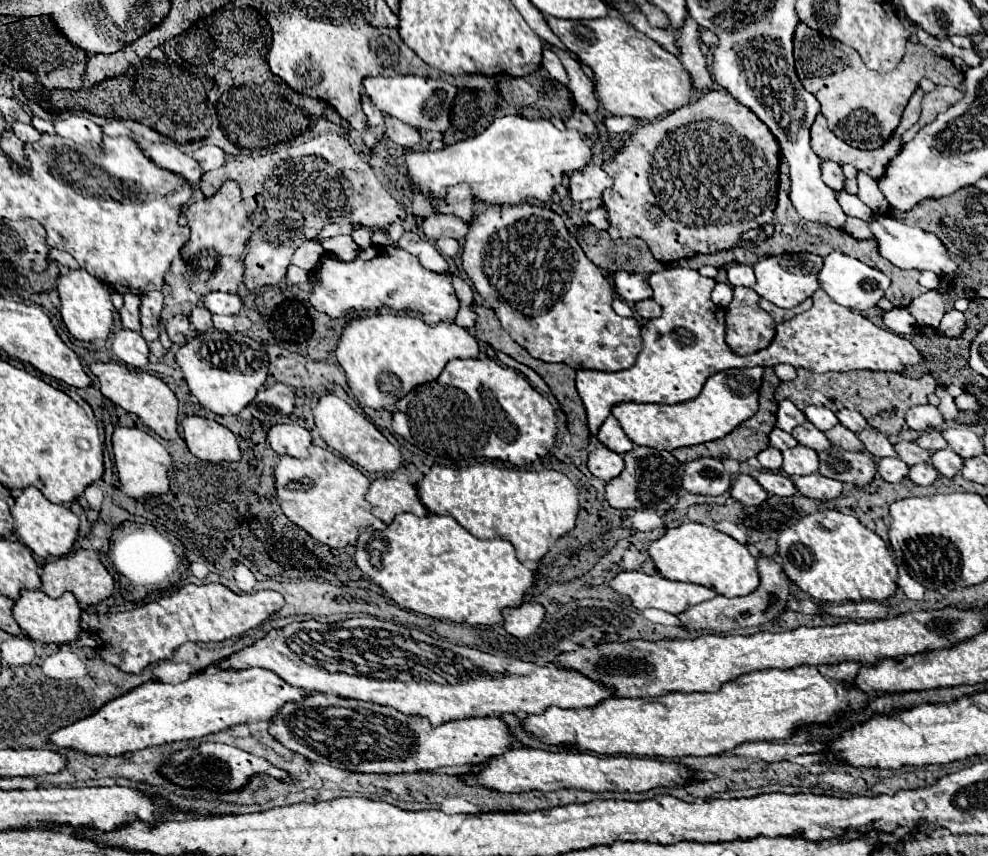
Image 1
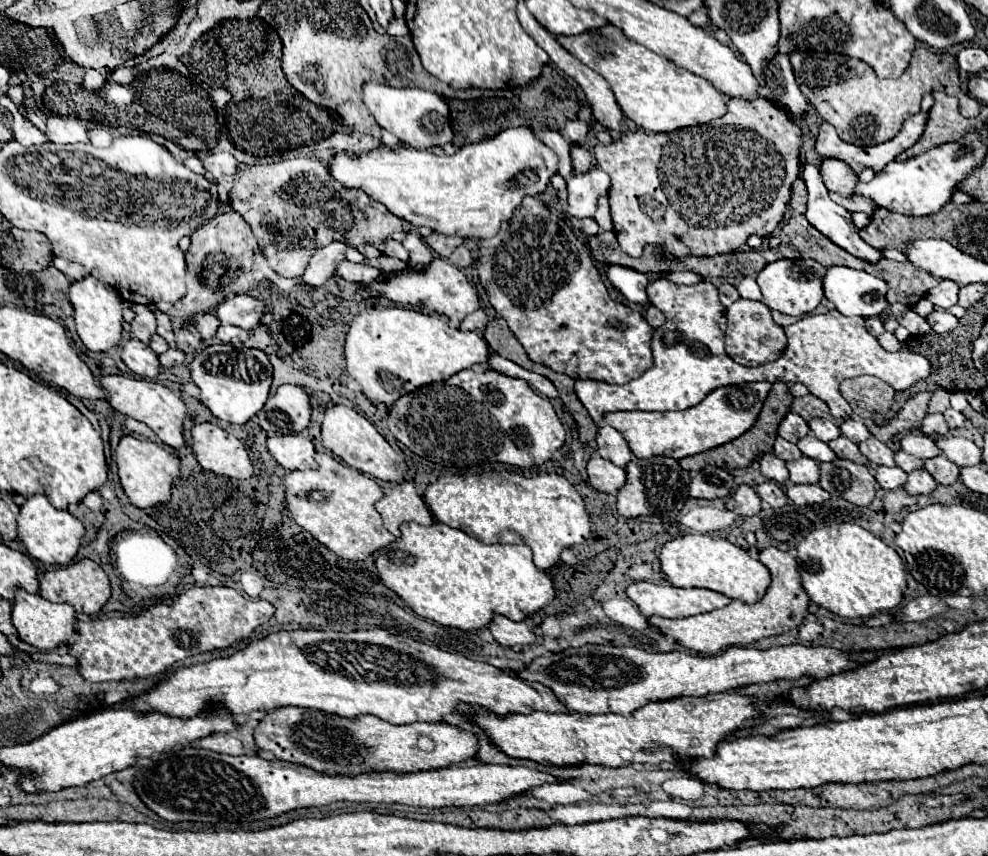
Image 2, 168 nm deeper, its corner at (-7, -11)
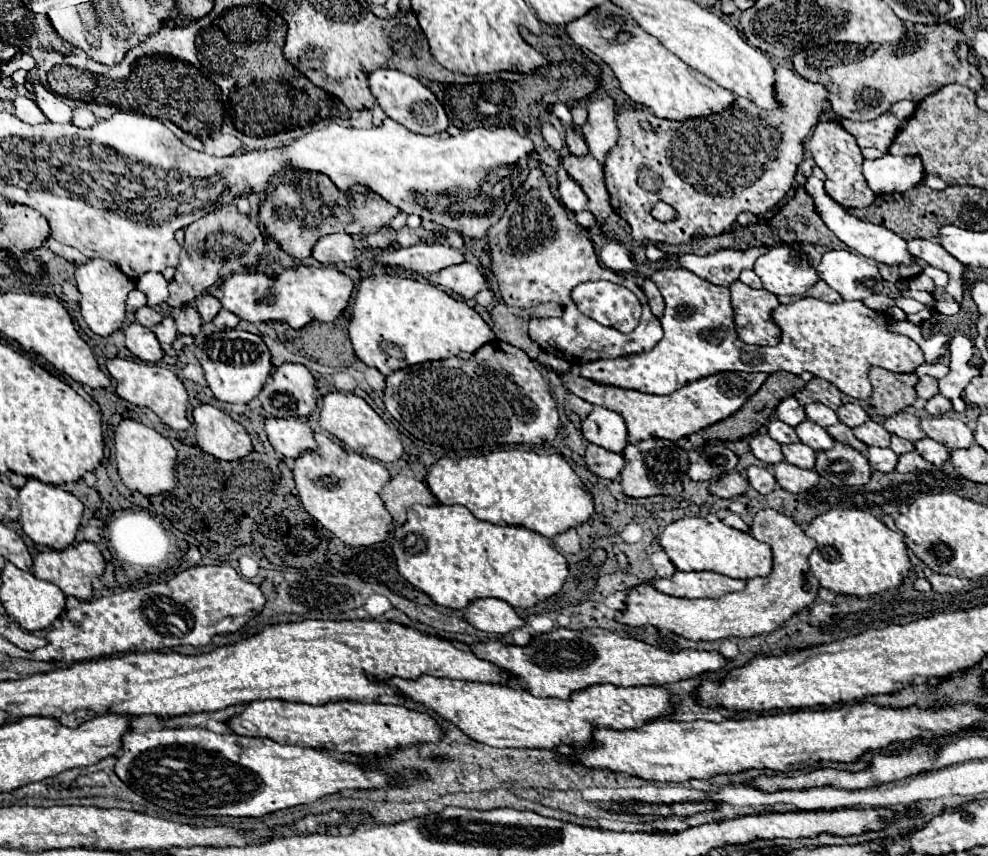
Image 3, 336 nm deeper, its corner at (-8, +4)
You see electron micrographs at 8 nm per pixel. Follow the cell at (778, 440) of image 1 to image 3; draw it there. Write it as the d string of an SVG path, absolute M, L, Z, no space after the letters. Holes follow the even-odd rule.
M773 418L773 420L767 424L767 430L769 430L769 436L771 436L773 440L777 440L779 444L791 444L791 442L799 442L797 432L795 432L795 430L793 430L789 424L785 424L785 422L777 420L777 418Z

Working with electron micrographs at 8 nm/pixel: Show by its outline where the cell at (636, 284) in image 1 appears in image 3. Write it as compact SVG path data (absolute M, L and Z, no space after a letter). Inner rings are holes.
M615 240L607 242L607 244L601 248L599 258L601 258L601 262L603 262L607 268L611 268L613 272L631 272L631 270L635 268L635 264L633 264L633 260L631 260L631 252L629 252L623 244L619 244L619 242L615 242Z

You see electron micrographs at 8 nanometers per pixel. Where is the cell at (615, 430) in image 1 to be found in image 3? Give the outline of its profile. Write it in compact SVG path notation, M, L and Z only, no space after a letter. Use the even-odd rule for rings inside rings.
M595 406L587 420L581 422L581 430L591 444L597 444L605 450L623 452L627 446L627 426L623 418L613 410Z

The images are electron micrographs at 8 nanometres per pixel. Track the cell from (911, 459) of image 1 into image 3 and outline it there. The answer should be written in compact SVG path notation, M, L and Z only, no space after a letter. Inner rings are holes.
M893 436L891 438L891 446L889 446L895 454L905 454L905 452L913 452L915 450L915 446L913 446L913 442L909 442L909 440L903 440L903 438L899 438L899 436Z

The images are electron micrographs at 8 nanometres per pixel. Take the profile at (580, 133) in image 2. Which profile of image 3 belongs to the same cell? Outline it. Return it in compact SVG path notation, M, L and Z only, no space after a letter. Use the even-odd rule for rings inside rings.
M567 126L565 128L565 144L567 144L569 152L575 154L575 156L583 156L583 154L589 152L587 150L587 142L583 140L581 132L575 126Z

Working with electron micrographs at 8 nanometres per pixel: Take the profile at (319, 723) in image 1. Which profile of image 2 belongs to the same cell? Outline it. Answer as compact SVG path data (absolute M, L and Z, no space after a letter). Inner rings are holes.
M282 707L268 711L254 729L254 741L260 751L280 761L302 763L328 775L360 775L366 771L430 771L450 763L474 759L478 745L472 733L444 723L410 723L392 725L374 715L344 719L314 709ZM420 739L430 739L432 747L420 747Z

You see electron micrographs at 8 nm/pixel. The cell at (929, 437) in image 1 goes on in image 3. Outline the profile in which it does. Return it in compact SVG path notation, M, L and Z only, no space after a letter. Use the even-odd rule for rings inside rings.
M899 412L891 418L887 418L883 422L883 428L895 436L901 436L905 440L911 440L911 442L917 442L921 438L925 438L927 434L921 430L919 426L919 418L913 416L913 414L907 414L907 412Z

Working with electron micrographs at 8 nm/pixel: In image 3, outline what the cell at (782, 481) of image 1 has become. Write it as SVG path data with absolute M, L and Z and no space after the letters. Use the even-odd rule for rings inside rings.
M749 466L747 468L747 480L759 494L771 494L773 488L777 486L775 476L763 466Z

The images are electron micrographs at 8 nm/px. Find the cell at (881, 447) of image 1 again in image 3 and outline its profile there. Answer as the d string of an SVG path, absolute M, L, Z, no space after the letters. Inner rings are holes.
M867 420L865 424L853 428L853 434L861 442L865 442L867 446L883 446L883 448L887 448L889 440L891 440L891 434L875 420Z

